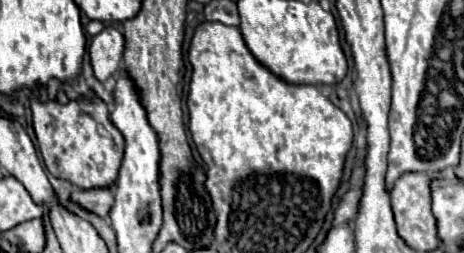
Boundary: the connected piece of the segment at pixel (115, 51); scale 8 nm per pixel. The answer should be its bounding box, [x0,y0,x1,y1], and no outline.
[88,26,126,82]

